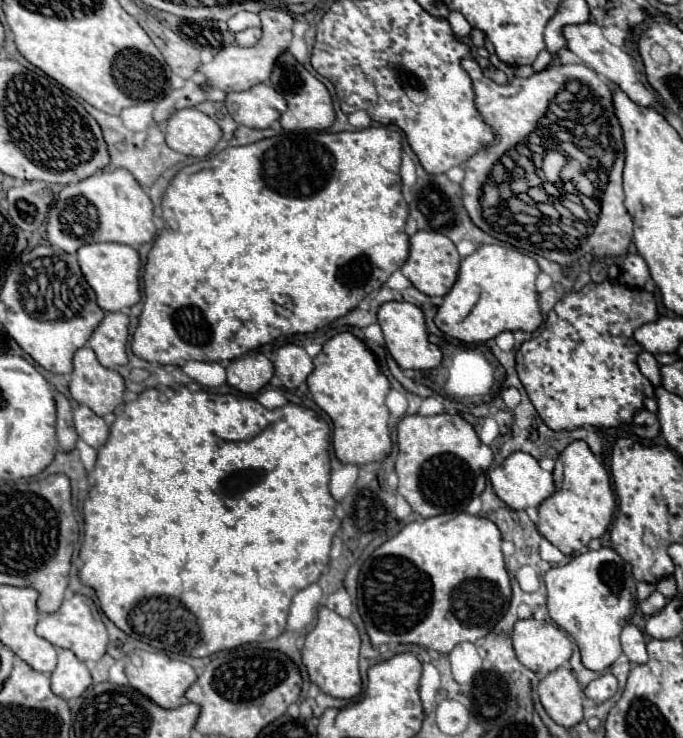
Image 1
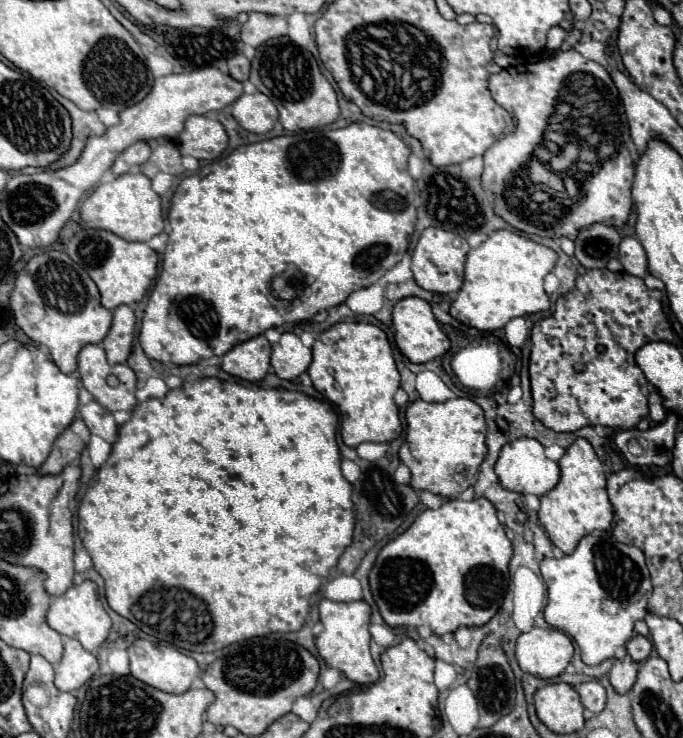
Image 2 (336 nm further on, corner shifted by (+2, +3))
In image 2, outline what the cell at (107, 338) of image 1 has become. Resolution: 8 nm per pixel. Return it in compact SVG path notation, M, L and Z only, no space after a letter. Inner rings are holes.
M118 306L114 310L112 328L102 342L110 364L122 364L128 360L134 340L134 326L136 326L136 318L130 306Z

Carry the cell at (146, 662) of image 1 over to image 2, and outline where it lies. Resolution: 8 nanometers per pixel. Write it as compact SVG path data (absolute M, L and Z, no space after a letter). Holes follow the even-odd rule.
M138 638L128 648L128 654L130 654L132 676L136 676L138 680L142 680L158 690L170 692L170 694L182 694L182 692L190 690L192 680L200 674L200 668L194 658L182 654L180 650L176 650L174 646L168 646L164 642L150 642L150 640Z

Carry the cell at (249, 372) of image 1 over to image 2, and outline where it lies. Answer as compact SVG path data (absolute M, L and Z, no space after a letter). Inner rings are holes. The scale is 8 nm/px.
M260 334L244 344L236 344L236 350L226 352L222 356L222 370L236 378L258 382L270 370L270 354L272 354L272 346Z

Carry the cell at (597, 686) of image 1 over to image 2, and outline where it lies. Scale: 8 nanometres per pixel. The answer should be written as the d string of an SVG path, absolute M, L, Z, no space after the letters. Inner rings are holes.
M584 682L584 684L578 684L574 686L576 692L580 694L580 700L584 704L586 710L598 714L604 710L604 704L606 704L606 690L600 682Z

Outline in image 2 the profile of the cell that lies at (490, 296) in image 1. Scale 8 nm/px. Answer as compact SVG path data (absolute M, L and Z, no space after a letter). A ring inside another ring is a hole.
M496 230L486 242L468 252L464 286L452 302L450 314L476 330L492 332L504 328L516 316L548 310L550 300L544 292L544 276L554 268L556 260L556 252L548 246L510 230Z

